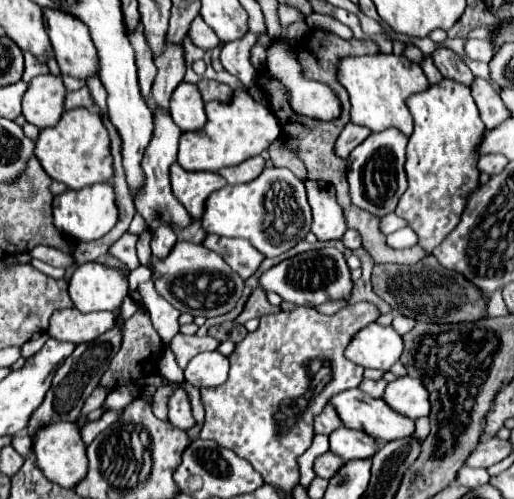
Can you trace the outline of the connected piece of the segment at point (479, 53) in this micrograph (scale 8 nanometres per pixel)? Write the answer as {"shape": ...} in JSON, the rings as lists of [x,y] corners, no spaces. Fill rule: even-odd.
{"shape":[[[467,39],[465,41],[465,55],[483,63],[489,63],[493,57],[491,43],[489,41],[477,41],[477,39]]]}

